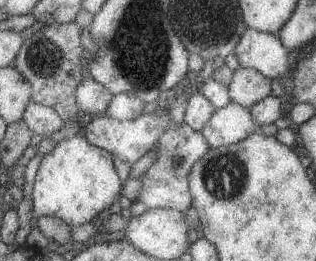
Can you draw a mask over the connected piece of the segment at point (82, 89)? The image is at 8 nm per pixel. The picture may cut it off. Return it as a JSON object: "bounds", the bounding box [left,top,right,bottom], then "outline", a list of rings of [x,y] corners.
{"bounds":[78,76,116,116],"outline":[[[93,76],[78,88],[78,101],[83,111],[97,116],[107,115],[116,95]]]}

